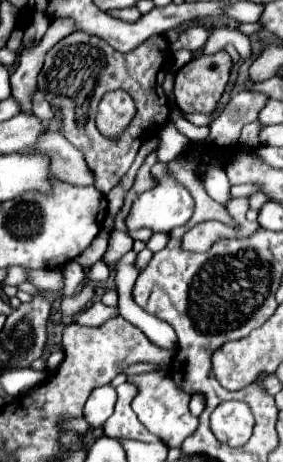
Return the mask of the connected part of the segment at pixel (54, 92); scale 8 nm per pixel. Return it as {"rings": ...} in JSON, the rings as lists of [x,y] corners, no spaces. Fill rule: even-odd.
{"rings":[[[71,33],[47,51],[37,87],[45,95],[49,105],[61,113],[63,135],[85,155],[91,173],[95,173],[95,187],[101,193],[107,195],[121,181],[121,177],[129,171],[143,141],[157,135],[167,123],[169,105],[161,85],[169,67],[171,49],[167,37],[161,35],[149,37],[129,53],[119,53],[99,37],[87,33]],[[115,89],[123,89],[133,97],[137,113],[119,139],[109,139],[97,129],[95,117],[97,105],[103,95]]]}

